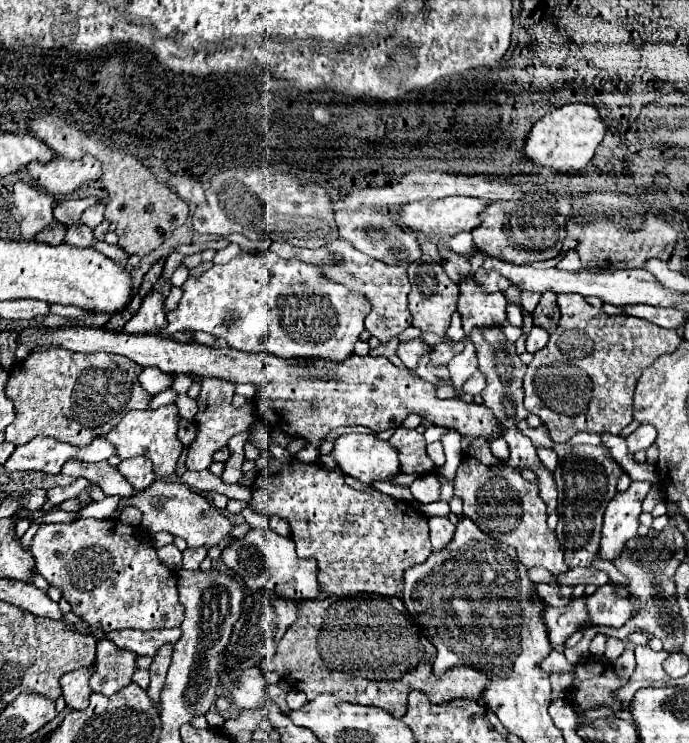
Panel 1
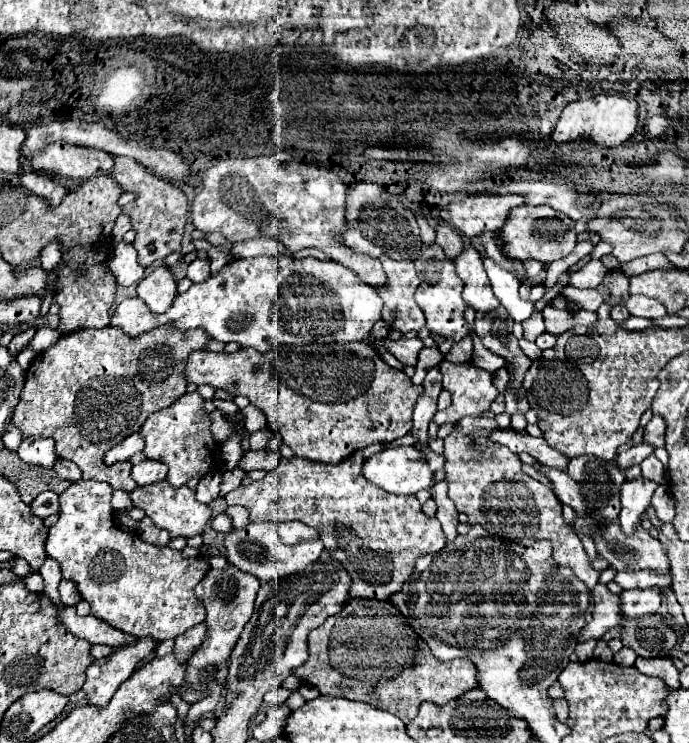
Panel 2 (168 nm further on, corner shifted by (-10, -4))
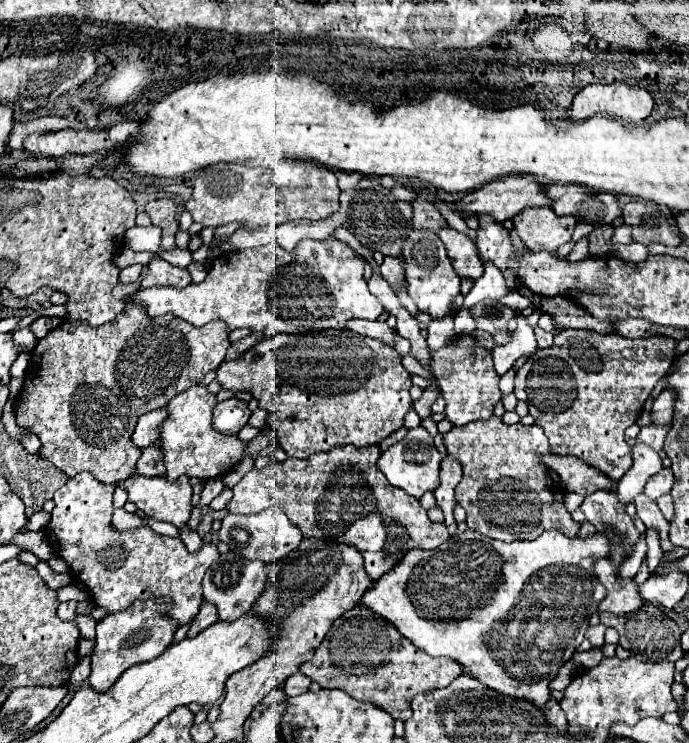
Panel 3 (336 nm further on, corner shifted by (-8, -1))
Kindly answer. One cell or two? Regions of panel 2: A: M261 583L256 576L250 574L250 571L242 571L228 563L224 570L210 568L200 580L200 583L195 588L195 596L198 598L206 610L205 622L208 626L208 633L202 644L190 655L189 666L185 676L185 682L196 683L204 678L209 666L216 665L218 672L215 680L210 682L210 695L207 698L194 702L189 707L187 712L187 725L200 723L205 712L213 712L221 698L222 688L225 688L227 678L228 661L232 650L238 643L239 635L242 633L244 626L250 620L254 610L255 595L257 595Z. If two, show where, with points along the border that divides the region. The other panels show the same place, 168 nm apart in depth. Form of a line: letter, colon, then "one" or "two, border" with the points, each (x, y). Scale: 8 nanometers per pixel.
A: one

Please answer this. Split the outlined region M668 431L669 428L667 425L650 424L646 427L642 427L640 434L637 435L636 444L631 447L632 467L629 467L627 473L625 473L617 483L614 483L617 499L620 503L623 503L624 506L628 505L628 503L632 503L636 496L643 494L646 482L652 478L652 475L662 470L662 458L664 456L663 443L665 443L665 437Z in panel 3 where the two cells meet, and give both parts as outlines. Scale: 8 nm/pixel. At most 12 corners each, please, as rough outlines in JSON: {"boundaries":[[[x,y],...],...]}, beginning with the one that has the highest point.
{"boundaries":[[[667,425],[642,427],[636,442],[663,453]],[[639,442],[632,467],[614,483],[624,506],[663,468],[664,453]]]}

